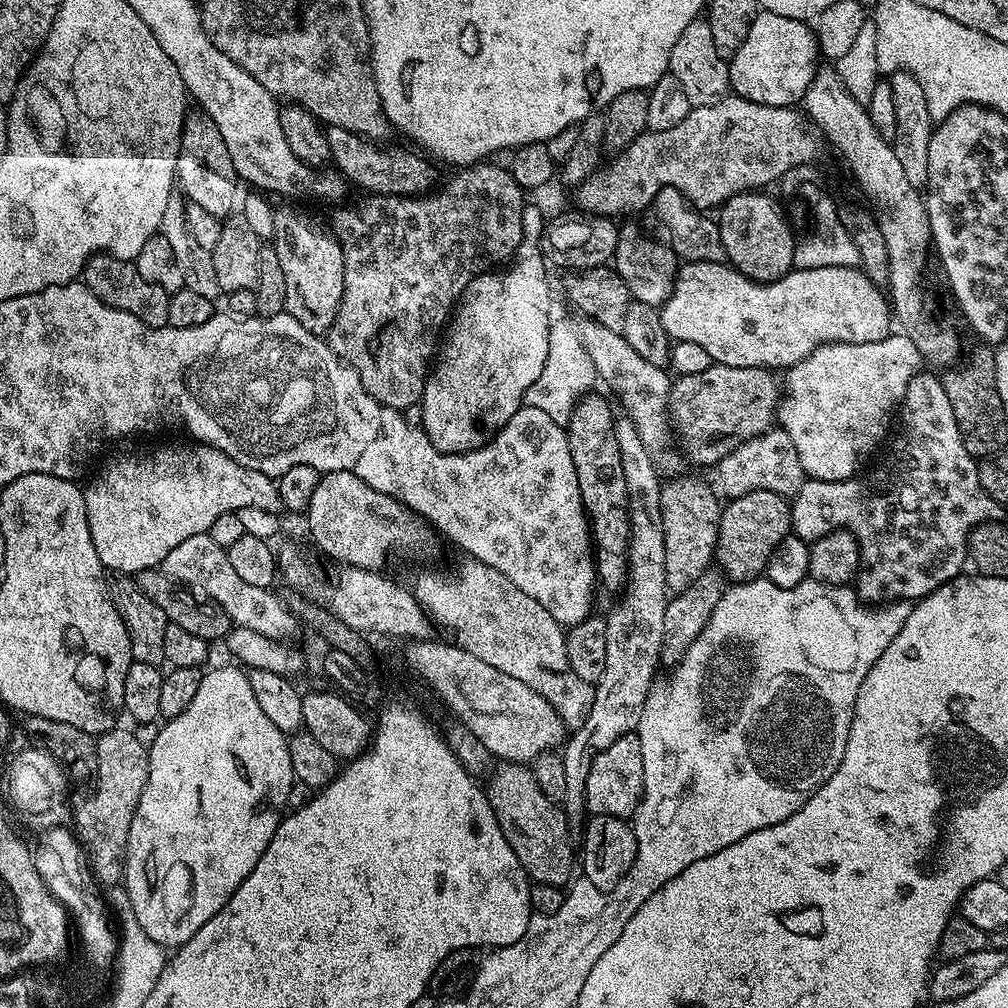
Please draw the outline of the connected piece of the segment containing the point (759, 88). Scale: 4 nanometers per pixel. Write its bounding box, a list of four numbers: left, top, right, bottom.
[728,11,818,108]

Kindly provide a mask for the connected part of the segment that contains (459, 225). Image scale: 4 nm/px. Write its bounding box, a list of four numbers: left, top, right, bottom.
[326,162,526,411]

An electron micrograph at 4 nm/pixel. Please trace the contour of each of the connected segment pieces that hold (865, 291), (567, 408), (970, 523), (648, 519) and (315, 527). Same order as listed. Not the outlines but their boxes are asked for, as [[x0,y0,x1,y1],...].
[[659,262,894,370],[523,320,596,425],[790,370,1005,606],[562,418,670,822],[306,472,438,570]]

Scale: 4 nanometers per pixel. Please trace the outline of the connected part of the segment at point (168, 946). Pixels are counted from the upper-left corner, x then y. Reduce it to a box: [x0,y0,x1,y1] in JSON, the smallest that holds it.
[122,666,294,950]

